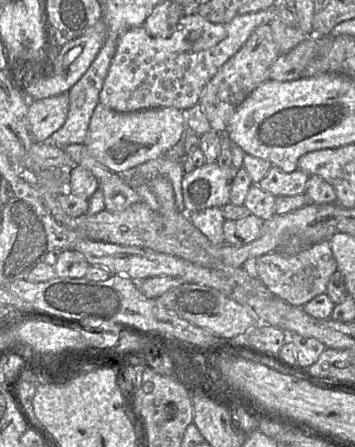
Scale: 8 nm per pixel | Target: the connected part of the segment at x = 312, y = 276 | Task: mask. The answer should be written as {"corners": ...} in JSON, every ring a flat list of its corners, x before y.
{"corners":[[329,240,310,245,295,255,272,251,258,256,256,263,258,278,267,289,274,296,299,307,325,293,331,276,338,270]]}

